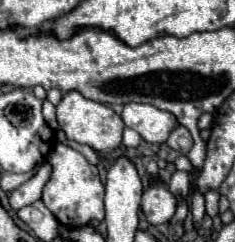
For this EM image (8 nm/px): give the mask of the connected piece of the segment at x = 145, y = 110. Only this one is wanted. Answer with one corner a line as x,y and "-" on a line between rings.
143,103
125,105
121,119
149,143
165,143
169,133
179,125
169,111
161,111
153,105

